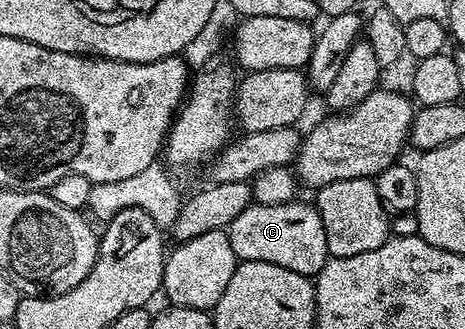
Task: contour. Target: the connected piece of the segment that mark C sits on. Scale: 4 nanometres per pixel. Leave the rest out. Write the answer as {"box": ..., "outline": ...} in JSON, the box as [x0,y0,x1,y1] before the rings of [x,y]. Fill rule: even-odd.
{"box":[225,202,327,278],"outline":[[[292,202],[281,205],[261,205],[251,203],[225,230],[229,238],[229,246],[233,246],[236,261],[252,260],[253,262],[273,262],[273,266],[285,266],[285,270],[293,270],[302,276],[312,278],[319,275],[327,265],[327,243],[325,242],[325,226],[321,226],[321,214],[314,203],[299,204]]]}

